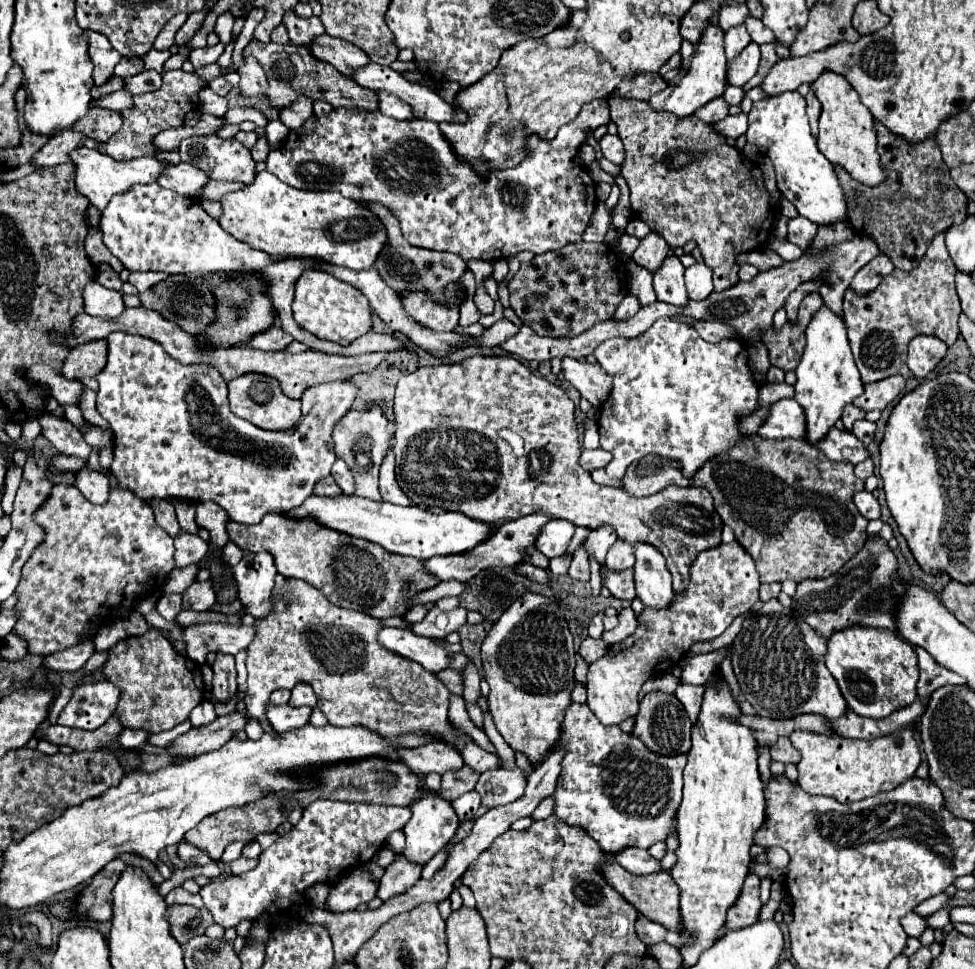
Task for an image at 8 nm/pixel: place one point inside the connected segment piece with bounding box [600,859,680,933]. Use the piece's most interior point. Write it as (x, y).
(656, 896)

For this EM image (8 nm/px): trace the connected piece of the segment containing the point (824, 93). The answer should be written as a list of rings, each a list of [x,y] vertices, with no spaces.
[[[820,75],[820,81],[812,85],[816,91],[818,101],[822,103],[822,115],[820,115],[820,135],[818,135],[818,149],[820,153],[834,165],[844,167],[852,179],[866,187],[876,187],[886,179],[886,173],[880,167],[878,153],[876,153],[876,129],[872,113],[860,103],[860,97],[852,87],[848,87],[848,81],[840,75]]]

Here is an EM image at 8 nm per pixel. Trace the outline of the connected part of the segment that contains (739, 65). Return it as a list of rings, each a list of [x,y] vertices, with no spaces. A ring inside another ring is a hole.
[[[750,43],[738,57],[734,57],[726,67],[726,81],[728,85],[742,87],[746,81],[750,81],[756,75],[760,63],[760,47],[756,43]]]

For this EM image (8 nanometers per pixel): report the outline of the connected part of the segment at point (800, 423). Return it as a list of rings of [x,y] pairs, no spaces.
[[[794,399],[774,401],[758,435],[764,439],[804,439],[804,409]]]

